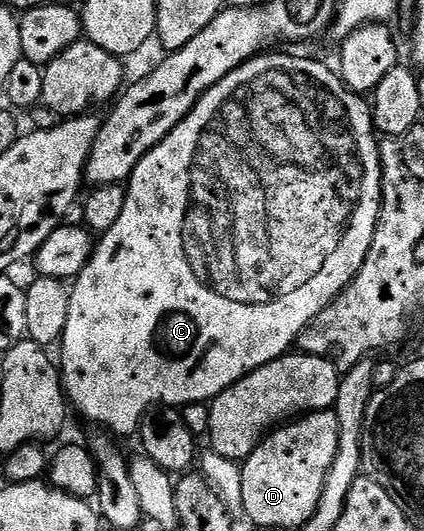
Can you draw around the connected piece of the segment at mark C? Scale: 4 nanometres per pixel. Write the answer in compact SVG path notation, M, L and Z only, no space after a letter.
M262 53L254 58L247 60L243 66L235 68L230 75L223 77L208 93L203 96L193 107L183 122L175 128L158 147L153 147L139 161L139 165L133 170L132 175L127 180L127 190L125 192L125 208L119 215L118 221L111 226L109 231L100 236L96 244L93 258L77 276L69 292L69 312L67 313L67 329L61 335L59 350L61 350L61 359L59 358L59 370L63 376L63 386L70 404L77 406L77 411L81 415L86 415L93 423L98 423L98 428L106 432L117 435L129 435L140 428L143 420L157 408L165 409L184 409L190 403L208 404L219 393L223 393L231 385L235 385L243 377L247 377L255 369L267 365L271 361L281 358L296 344L297 339L310 321L316 317L325 307L328 307L350 283L353 278L361 271L361 266L365 264L367 253L373 244L373 238L377 232L377 224L381 218L381 152L379 150L379 139L375 134L373 125L373 113L368 102L365 103L360 94L352 91L346 85L340 74L333 71L325 63L320 63L317 59L300 59L297 55L269 55Z

